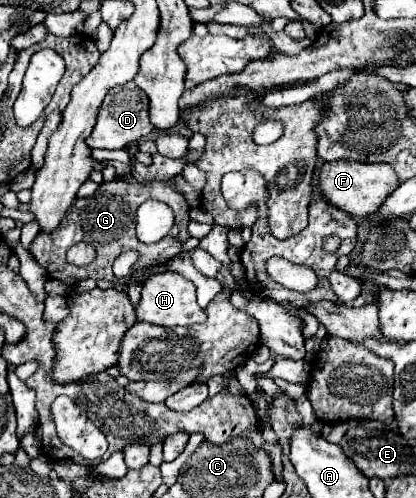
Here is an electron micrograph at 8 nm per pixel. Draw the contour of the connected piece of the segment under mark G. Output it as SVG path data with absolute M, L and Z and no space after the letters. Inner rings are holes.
M174 177L164 179L164 181L154 179L154 181L146 181L146 183L110 181L110 183L100 185L94 195L84 197L84 199L76 199L76 203L72 203L72 207L68 209L64 223L60 223L60 227L56 231L52 231L52 235L40 235L38 233L32 247L30 247L30 253L32 253L34 261L40 267L44 267L52 279L58 279L60 283L64 283L68 287L72 287L78 281L88 279L88 277L92 277L96 281L104 279L104 281L114 283L116 277L112 273L112 263L124 251L136 251L140 255L138 261L132 265L132 273L144 265L162 265L168 259L172 259L174 255L178 255L182 251L182 241L188 237L188 231L186 231L186 225L190 221L188 211L190 211L190 207L186 203L186 197L180 191L176 191L176 187L174 187ZM148 199L156 199L156 201L166 203L174 211L174 217L176 217L172 231L154 245L146 245L146 243L138 241L138 237L134 233L134 225L136 225L134 213ZM78 241L92 243L96 247L96 253L98 253L96 259L86 267L74 267L74 265L66 263L68 247L78 243Z

